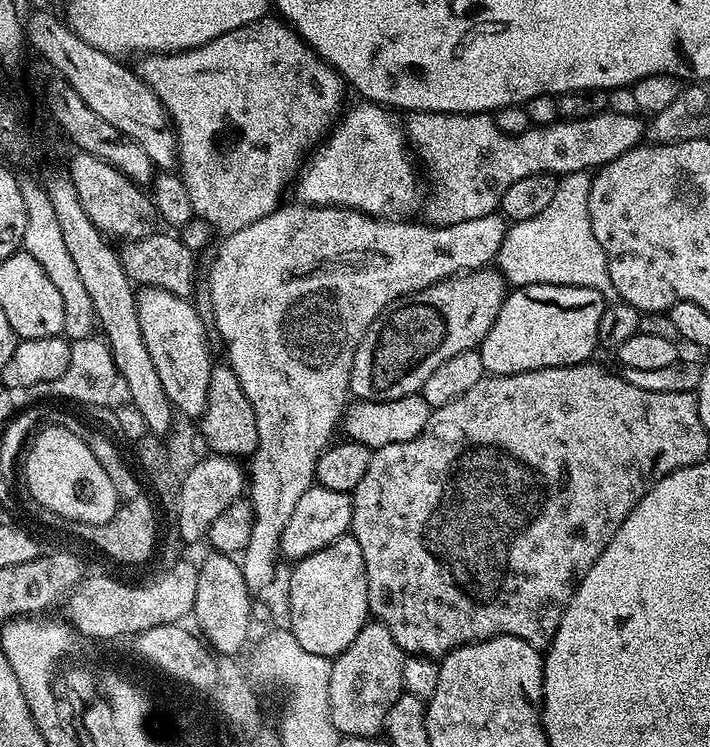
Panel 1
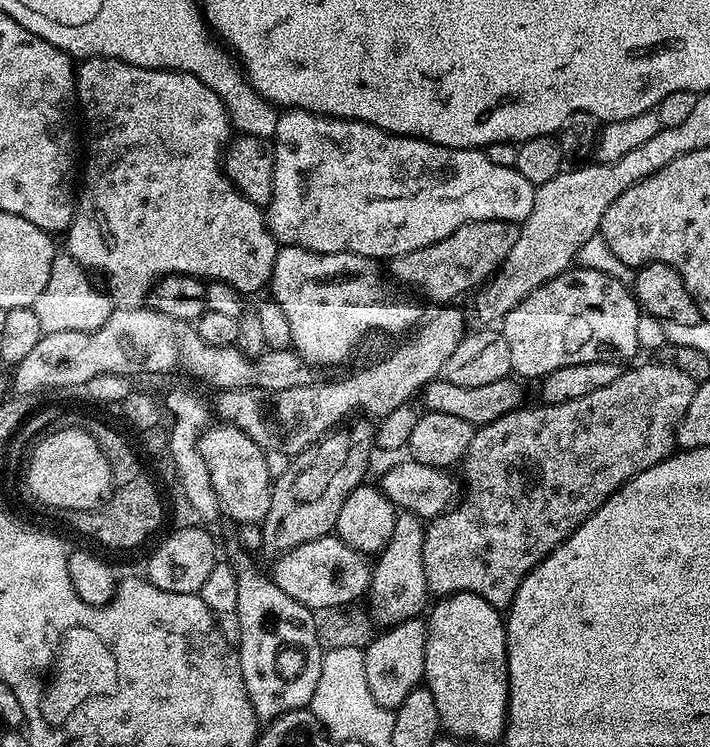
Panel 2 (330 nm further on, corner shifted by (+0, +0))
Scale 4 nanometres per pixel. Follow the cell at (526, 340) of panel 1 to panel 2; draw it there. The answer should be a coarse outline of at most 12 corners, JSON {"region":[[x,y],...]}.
{"region":[[573,267],[504,316],[512,372],[637,355],[629,285]]}

